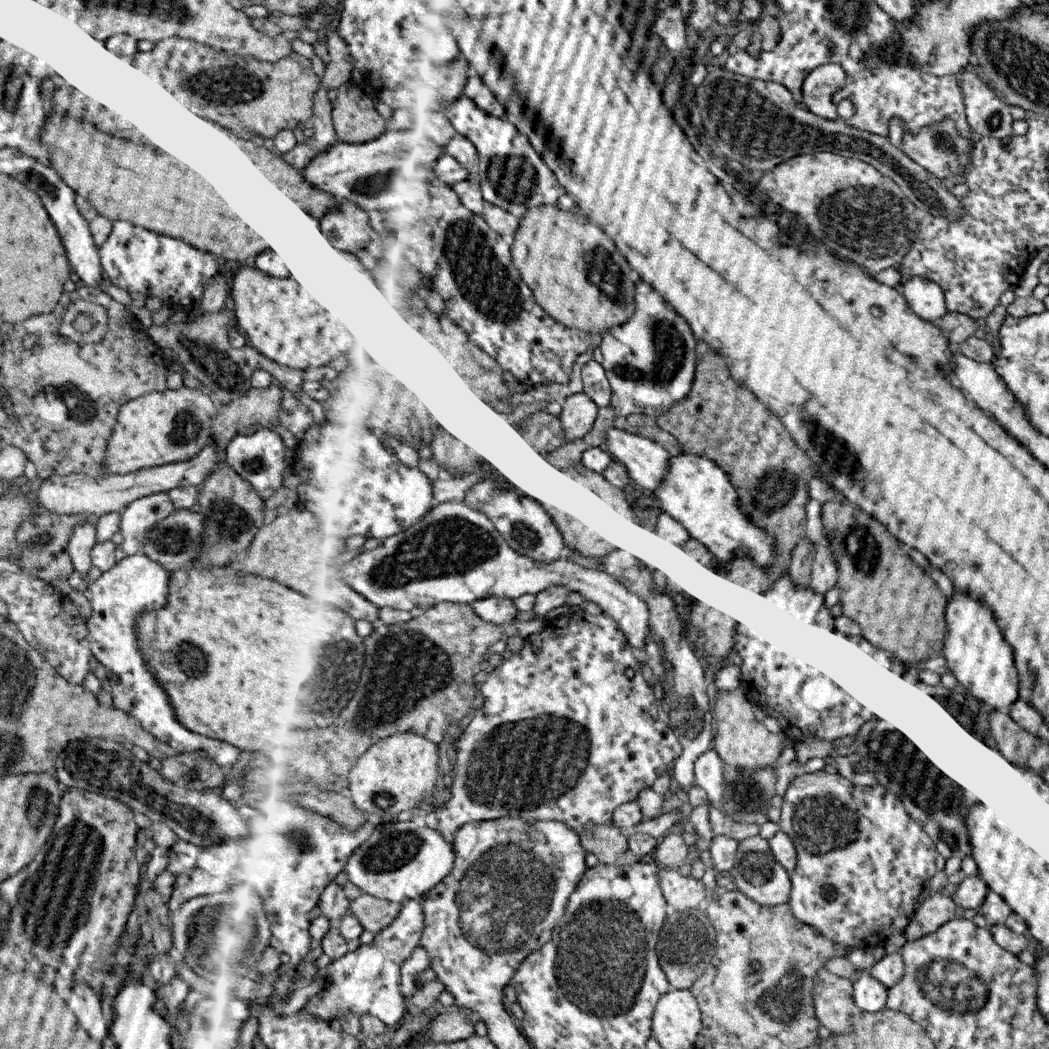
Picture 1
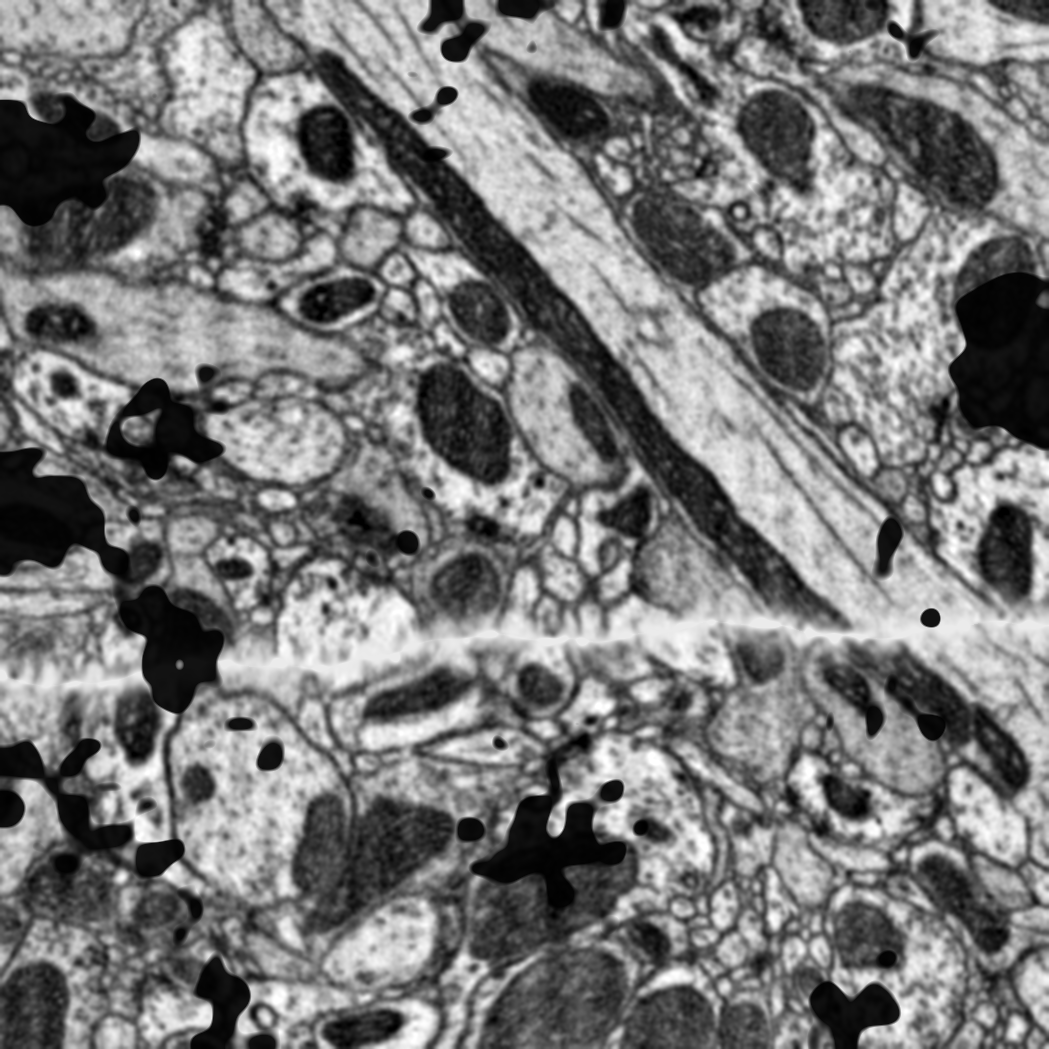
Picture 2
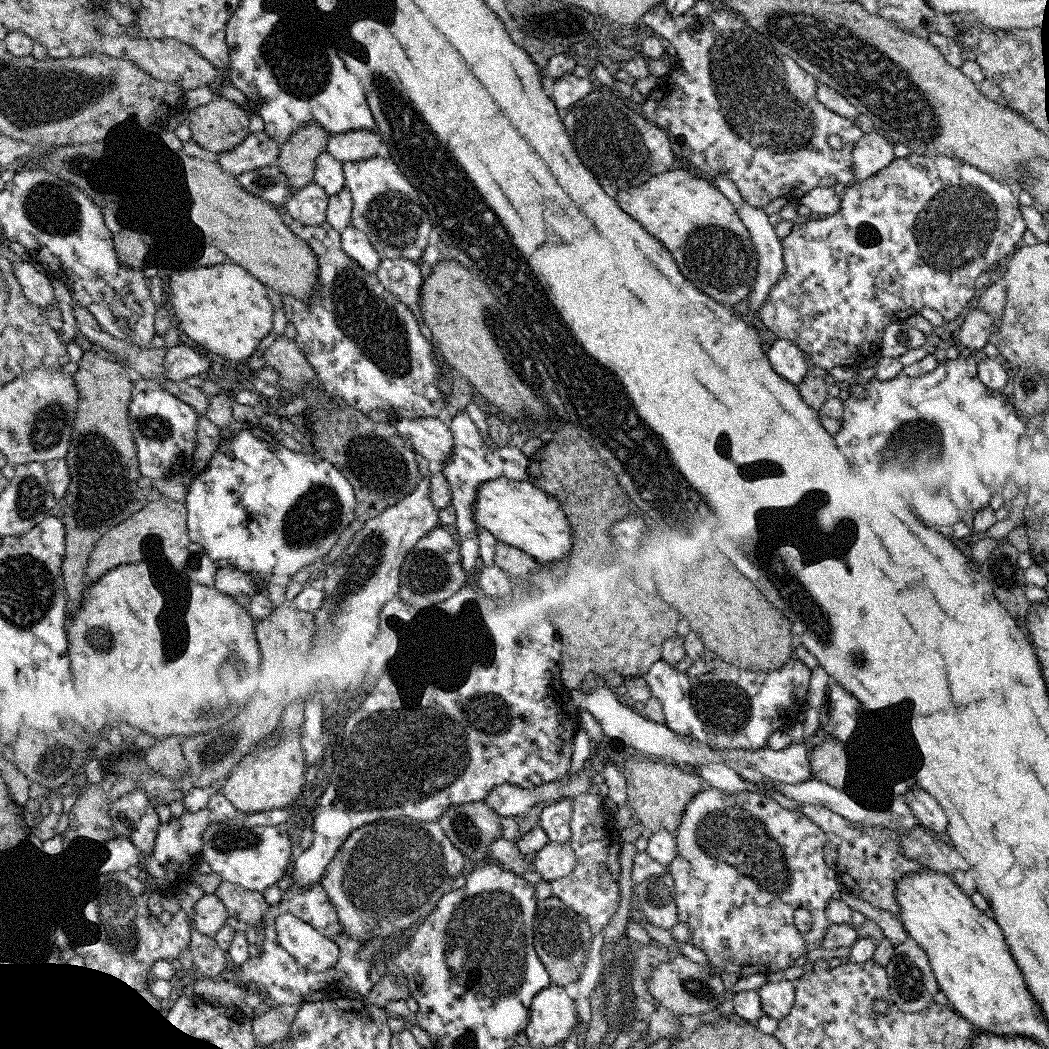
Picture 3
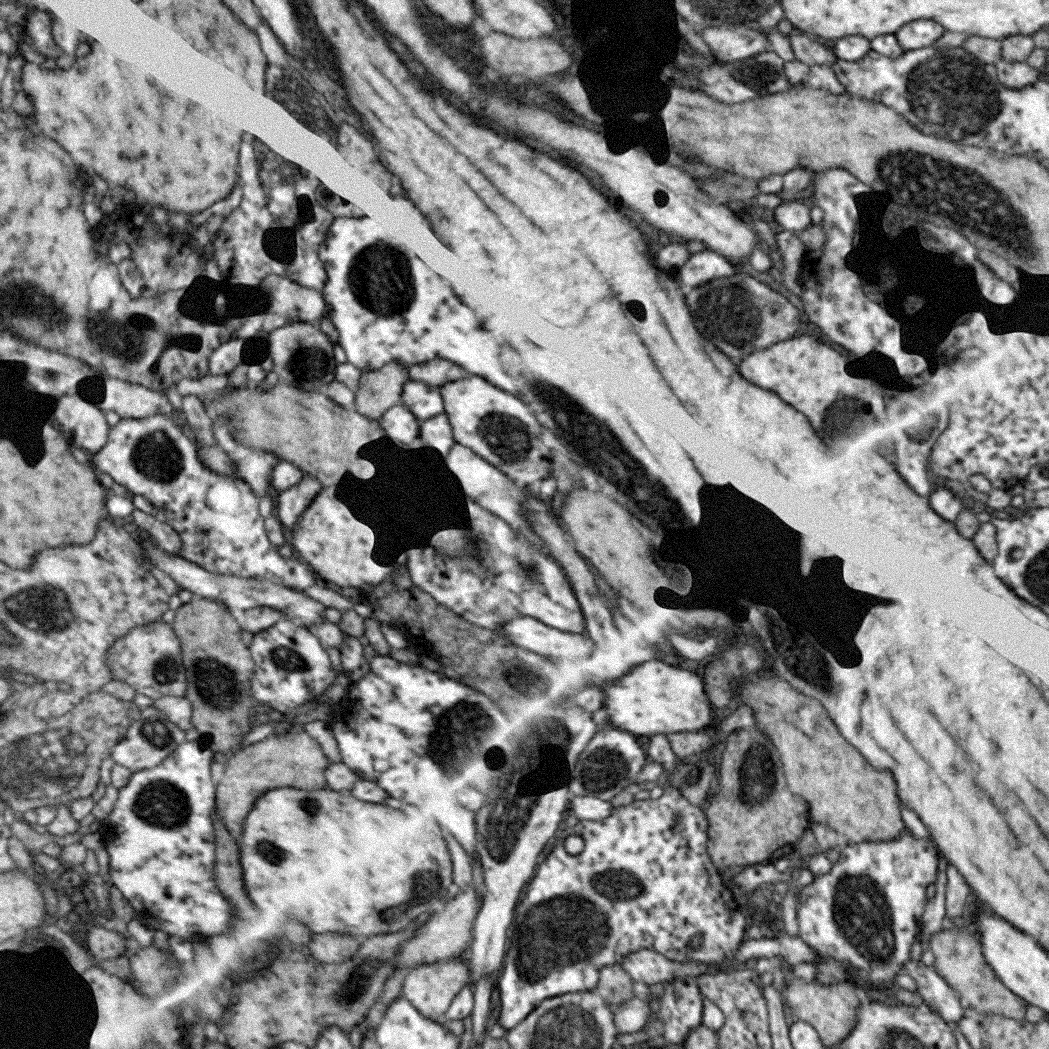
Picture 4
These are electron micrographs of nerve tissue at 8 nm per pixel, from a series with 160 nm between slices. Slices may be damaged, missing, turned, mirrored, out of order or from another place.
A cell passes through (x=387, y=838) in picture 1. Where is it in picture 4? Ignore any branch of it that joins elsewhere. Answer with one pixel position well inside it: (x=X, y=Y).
(x=424, y=1047)

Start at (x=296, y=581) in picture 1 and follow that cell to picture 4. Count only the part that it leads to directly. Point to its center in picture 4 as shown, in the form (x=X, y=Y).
(x=293, y=760)

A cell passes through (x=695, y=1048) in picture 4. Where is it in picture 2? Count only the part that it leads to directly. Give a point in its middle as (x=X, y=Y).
(x=732, y=949)

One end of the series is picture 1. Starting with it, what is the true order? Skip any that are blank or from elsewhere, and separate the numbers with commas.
1, 2, 3, 4

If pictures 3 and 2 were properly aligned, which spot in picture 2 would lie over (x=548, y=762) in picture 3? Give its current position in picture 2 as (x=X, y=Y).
(x=709, y=861)

